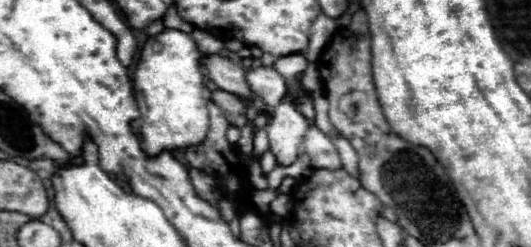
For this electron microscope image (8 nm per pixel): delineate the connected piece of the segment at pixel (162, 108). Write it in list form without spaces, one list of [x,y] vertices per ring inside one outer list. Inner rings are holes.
[[[164,30],[144,44],[134,72],[134,96],[140,118],[132,122],[132,132],[138,136],[140,146],[148,156],[186,150],[206,142],[210,128],[207,103],[211,91],[204,85],[200,58],[194,38],[180,30]]]

